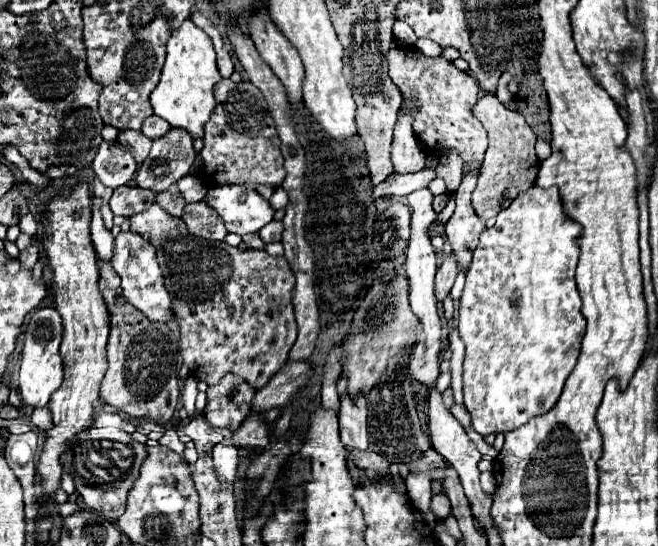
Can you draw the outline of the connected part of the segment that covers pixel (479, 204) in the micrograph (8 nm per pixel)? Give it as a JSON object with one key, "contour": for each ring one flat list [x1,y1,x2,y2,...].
{"contour":[[487,93,485,97,481,97,473,107,473,115,483,123,489,135,489,147,485,151,485,159,479,171,479,183,473,191,473,209,479,219,489,219,505,209,519,193,535,185,539,171,539,161,535,157,537,139,523,115,501,105,495,95]]}

